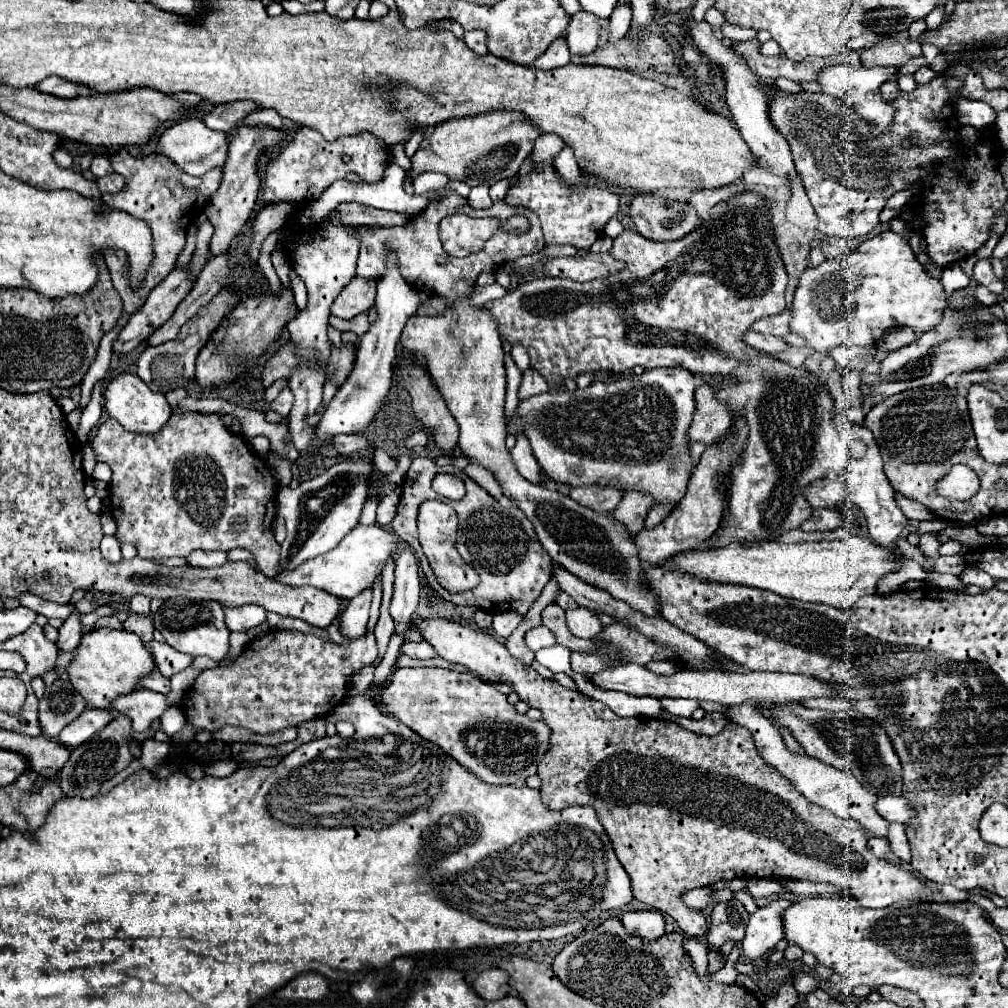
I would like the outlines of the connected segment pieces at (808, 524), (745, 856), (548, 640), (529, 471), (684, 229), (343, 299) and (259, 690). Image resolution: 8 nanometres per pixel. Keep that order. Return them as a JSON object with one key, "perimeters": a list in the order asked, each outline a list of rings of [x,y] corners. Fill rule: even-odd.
{"perimeters":[[[[815,509],[815,513],[801,525],[803,531],[833,531],[843,525],[845,517],[831,513],[831,509]]],[[[425,619],[417,623],[417,629],[425,641],[435,647],[439,657],[465,665],[483,679],[507,685],[521,701],[541,709],[543,721],[551,729],[549,749],[537,771],[543,781],[539,791],[545,807],[551,811],[561,811],[573,805],[593,807],[609,835],[617,859],[631,877],[635,899],[675,919],[687,937],[705,937],[707,921],[701,911],[685,907],[679,895],[689,889],[705,887],[715,881],[729,881],[733,877],[805,879],[813,883],[829,883],[849,891],[863,907],[887,907],[901,899],[945,901],[919,877],[913,877],[911,869],[877,859],[867,847],[867,833],[859,821],[841,819],[807,801],[791,785],[791,781],[759,757],[753,737],[745,727],[727,723],[721,733],[707,737],[667,719],[619,717],[605,703],[579,691],[565,689],[557,681],[545,679],[535,669],[525,667],[489,633],[445,619]]],[[[539,625],[539,627],[535,627],[535,629],[525,633],[525,643],[527,643],[527,647],[531,651],[539,651],[539,649],[555,645],[555,635],[547,627]]],[[[523,433],[515,435],[517,437],[517,443],[515,447],[511,449],[511,459],[517,467],[517,471],[531,483],[539,483],[541,481],[541,475],[539,475],[539,463],[535,461],[533,453],[531,453],[531,445],[529,445],[529,439],[525,439]]],[[[637,195],[631,201],[629,215],[637,231],[655,241],[679,239],[699,223],[699,215],[691,203],[673,203],[657,195]]],[[[353,277],[349,285],[339,293],[337,301],[331,305],[331,315],[341,319],[353,319],[359,313],[365,313],[375,301],[375,279]]],[[[269,631],[267,635],[253,639],[245,653],[241,653],[241,657],[231,667],[205,669],[195,679],[193,687],[185,693],[183,709],[187,719],[197,729],[205,729],[205,725],[209,725],[209,731],[217,731],[223,725],[239,725],[259,735],[275,733],[285,727],[297,727],[303,721],[329,715],[331,709],[343,703],[343,699],[347,697],[347,681],[363,667],[373,665],[377,657],[379,651],[373,631],[367,631],[365,635],[353,639],[345,637],[343,643],[333,643],[303,631]]]]}

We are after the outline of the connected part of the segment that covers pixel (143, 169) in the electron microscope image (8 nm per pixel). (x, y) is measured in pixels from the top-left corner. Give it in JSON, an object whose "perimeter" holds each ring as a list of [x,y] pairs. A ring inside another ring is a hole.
{"perimeter":[[[121,149],[119,153],[111,155],[109,157],[113,169],[123,175],[125,179],[125,187],[115,193],[115,195],[103,195],[103,201],[107,205],[111,205],[113,209],[119,209],[119,211],[125,211],[137,219],[143,219],[151,233],[153,233],[153,261],[151,261],[151,267],[147,269],[145,273],[145,279],[139,287],[131,287],[131,281],[127,277],[127,263],[123,263],[123,259],[119,259],[121,255],[125,255],[125,251],[119,251],[115,253],[113,249],[107,249],[105,253],[105,263],[111,271],[111,277],[113,277],[113,285],[115,289],[119,291],[121,299],[123,299],[123,315],[119,317],[119,321],[115,323],[115,327],[101,339],[101,345],[99,345],[99,353],[97,353],[97,359],[91,363],[83,383],[81,383],[81,403],[79,407],[85,407],[89,403],[89,397],[91,397],[91,389],[95,385],[95,381],[103,379],[107,375],[107,363],[111,359],[111,347],[113,347],[113,341],[117,337],[117,333],[127,325],[129,317],[143,305],[143,301],[147,299],[147,295],[151,293],[151,289],[155,289],[165,277],[167,273],[171,273],[171,269],[175,267],[175,261],[177,261],[177,255],[181,253],[183,245],[185,245],[185,235],[187,235],[187,227],[193,222],[193,218],[197,215],[201,215],[205,203],[215,193],[215,189],[219,187],[221,183],[221,169],[215,167],[211,171],[207,171],[203,177],[193,177],[193,175],[187,175],[183,173],[171,159],[163,157],[163,155],[147,155],[147,157],[131,157],[125,149]]]}

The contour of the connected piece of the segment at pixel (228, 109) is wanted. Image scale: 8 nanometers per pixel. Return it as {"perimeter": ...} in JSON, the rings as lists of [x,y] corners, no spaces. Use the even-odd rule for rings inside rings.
{"perimeter":[[[237,101],[237,103],[221,103],[215,105],[209,113],[205,113],[201,117],[201,121],[209,127],[209,129],[217,129],[217,131],[229,131],[239,119],[243,119],[249,111],[257,109],[255,103],[251,101]]]}

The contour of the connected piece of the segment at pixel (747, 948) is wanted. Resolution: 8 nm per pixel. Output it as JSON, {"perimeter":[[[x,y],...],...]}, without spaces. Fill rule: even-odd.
{"perimeter":[[[779,897],[773,899],[769,905],[757,909],[747,923],[745,939],[741,941],[743,955],[747,959],[759,959],[769,949],[773,949],[783,937],[783,911],[791,905],[789,899]]]}

